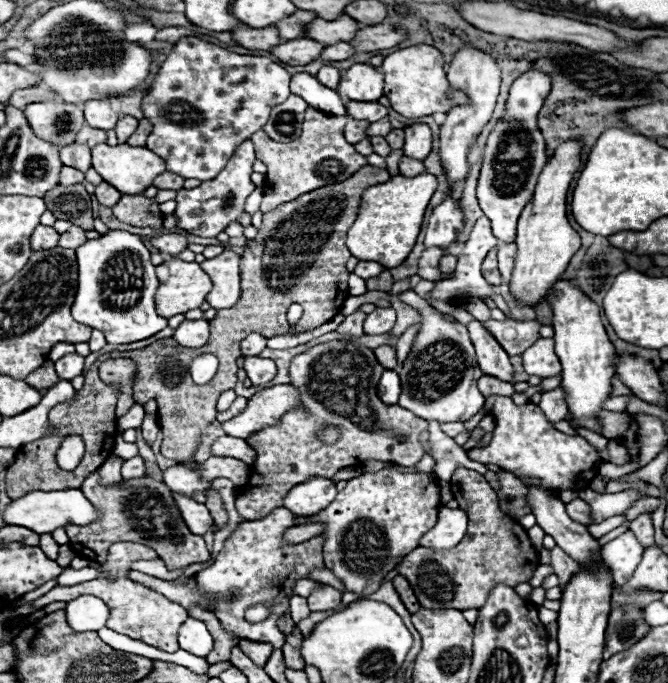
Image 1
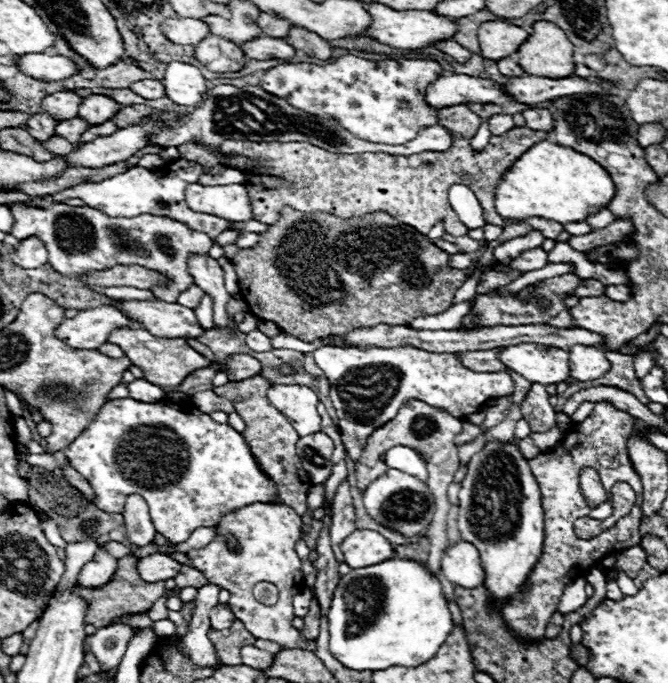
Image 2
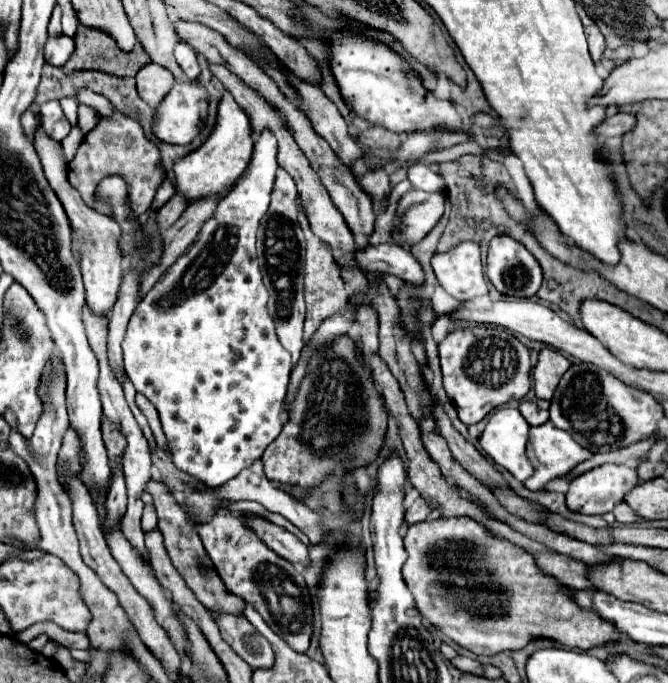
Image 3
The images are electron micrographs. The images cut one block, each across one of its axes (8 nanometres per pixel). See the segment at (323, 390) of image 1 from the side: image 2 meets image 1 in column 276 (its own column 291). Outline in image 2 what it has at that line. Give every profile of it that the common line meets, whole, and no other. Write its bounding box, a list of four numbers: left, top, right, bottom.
[214,374,312,516]

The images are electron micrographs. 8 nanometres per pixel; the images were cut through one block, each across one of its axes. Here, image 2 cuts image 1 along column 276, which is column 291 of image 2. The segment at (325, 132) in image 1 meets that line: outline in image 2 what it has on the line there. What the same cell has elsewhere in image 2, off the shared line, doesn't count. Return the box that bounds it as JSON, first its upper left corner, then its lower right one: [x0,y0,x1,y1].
[178,104,550,236]

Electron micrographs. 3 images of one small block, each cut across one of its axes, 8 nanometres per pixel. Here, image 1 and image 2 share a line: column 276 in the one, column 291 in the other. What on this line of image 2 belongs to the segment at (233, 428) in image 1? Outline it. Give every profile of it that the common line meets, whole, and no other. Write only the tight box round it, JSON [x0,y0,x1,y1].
[268,384,322,438]

